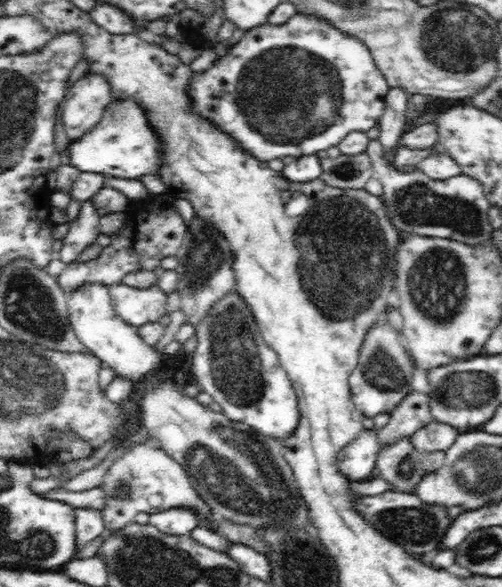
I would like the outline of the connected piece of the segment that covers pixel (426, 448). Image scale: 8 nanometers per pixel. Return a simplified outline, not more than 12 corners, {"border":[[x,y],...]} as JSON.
{"border":[[432,421],[411,444],[421,453],[446,451],[461,434]]}

